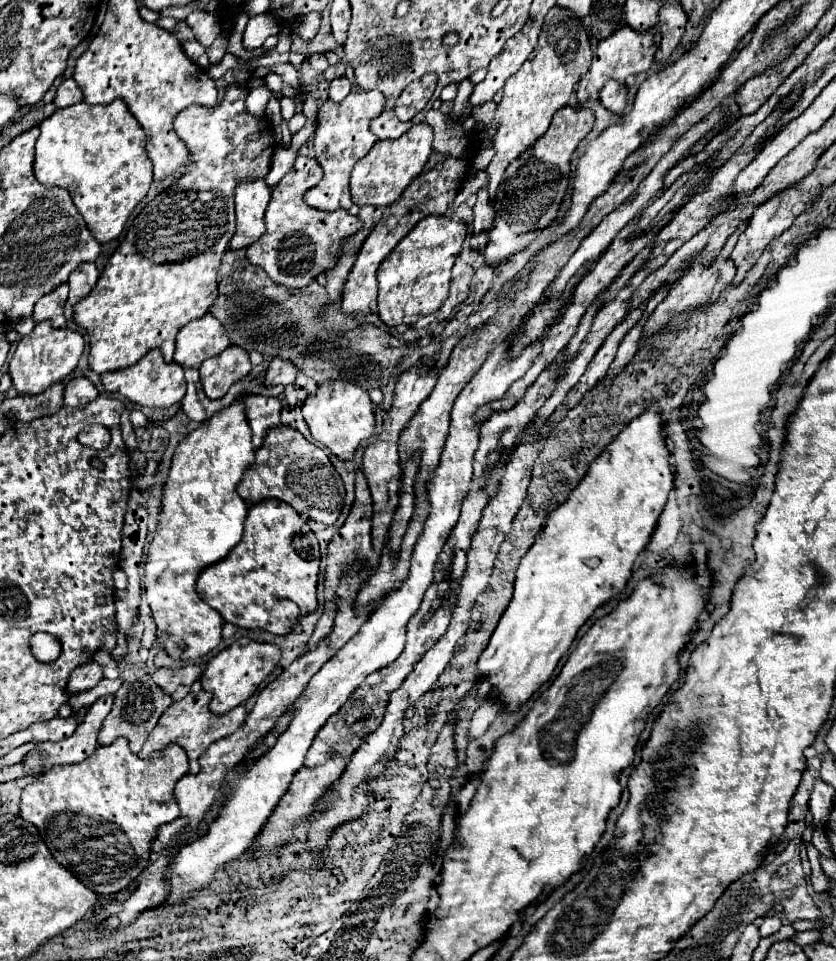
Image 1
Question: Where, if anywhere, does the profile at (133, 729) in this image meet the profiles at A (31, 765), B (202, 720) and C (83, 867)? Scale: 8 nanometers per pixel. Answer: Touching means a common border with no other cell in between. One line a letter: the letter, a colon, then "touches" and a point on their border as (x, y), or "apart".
A: touches (104, 720)
B: touches (155, 726)
C: touches (127, 744)

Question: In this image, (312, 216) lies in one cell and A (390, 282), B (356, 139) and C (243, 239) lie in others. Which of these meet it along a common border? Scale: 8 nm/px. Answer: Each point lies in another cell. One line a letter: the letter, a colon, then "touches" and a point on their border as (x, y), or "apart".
A: apart
B: touches (316, 184)
C: touches (263, 220)

